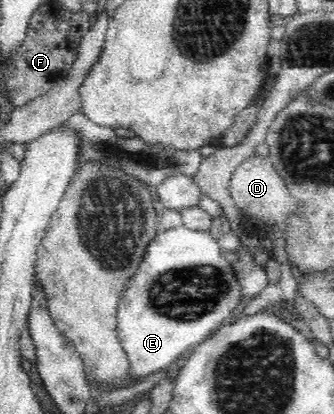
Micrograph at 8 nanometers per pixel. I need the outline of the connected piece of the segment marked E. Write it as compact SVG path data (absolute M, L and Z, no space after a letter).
M184 225L163 231L158 228L138 268L127 278L122 298L116 304L117 337L129 364L128 372L125 374L126 380L112 380L100 384L93 384L93 380L88 380L91 397L95 398L102 392L117 391L120 388L140 384L150 374L168 368L172 362L186 355L195 345L210 338L216 328L233 314L235 308L242 302L239 300L240 285L235 279L230 262L222 256L221 250L210 231L191 229Z

